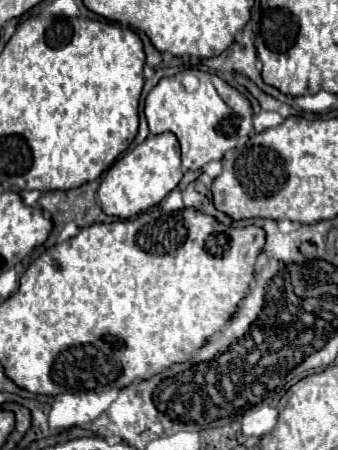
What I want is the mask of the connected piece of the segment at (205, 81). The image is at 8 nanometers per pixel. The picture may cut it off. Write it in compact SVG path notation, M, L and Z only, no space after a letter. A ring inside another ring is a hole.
M186 68L177 74L174 77L162 77L158 81L158 85L146 97L144 113L150 133L158 135L172 131L182 147L184 169L198 171L206 163L222 159L226 151L236 147L242 135L252 133L252 105L238 89L214 73ZM191 73L194 75L194 83L189 76Z

